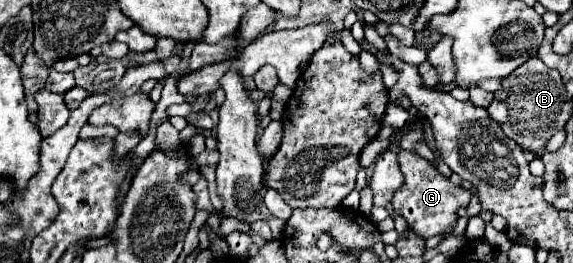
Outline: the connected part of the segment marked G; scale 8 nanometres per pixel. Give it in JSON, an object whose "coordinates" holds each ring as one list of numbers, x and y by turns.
{"coordinates":[[399,149,397,151,397,161,399,161,399,167,401,167,401,173,405,177,405,183,403,187,397,191,397,197,393,197,393,209,405,217,405,221,409,223,409,229,427,239,427,237,435,237,439,233,443,233,451,223,455,223,459,219,457,211,461,207,467,207,473,193,469,189,463,189,459,185,453,185,447,177,443,177,437,167,415,155,415,153,409,153,405,149]]}

